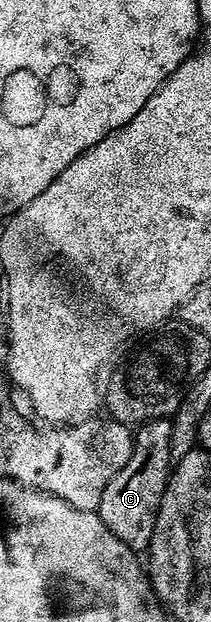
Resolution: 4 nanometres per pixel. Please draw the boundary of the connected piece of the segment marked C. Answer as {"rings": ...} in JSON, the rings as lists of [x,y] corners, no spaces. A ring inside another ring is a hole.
{"rings":[[[155,418],[149,422],[141,422],[135,427],[132,440],[130,460],[116,473],[114,480],[106,484],[106,492],[102,492],[100,509],[101,520],[129,546],[133,552],[147,551],[152,544],[156,531],[156,517],[168,487],[169,477],[174,469],[174,459],[170,448],[171,421],[167,418]]]}

